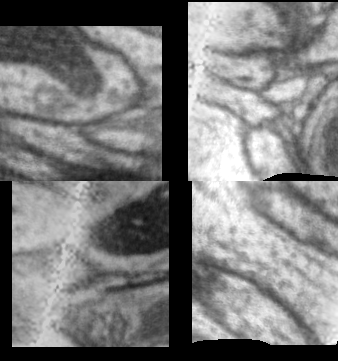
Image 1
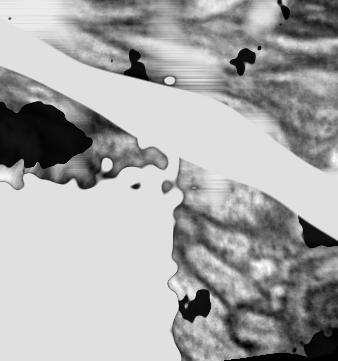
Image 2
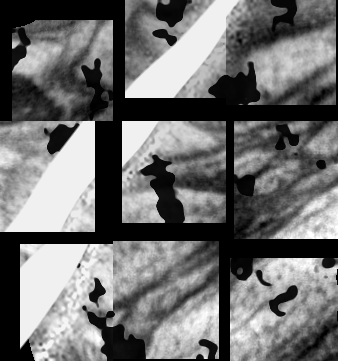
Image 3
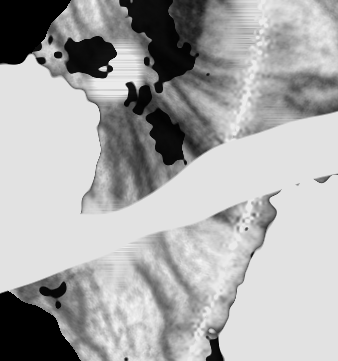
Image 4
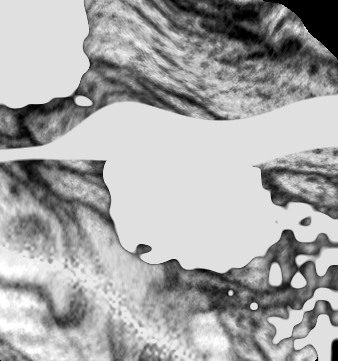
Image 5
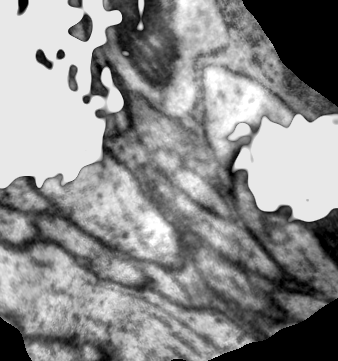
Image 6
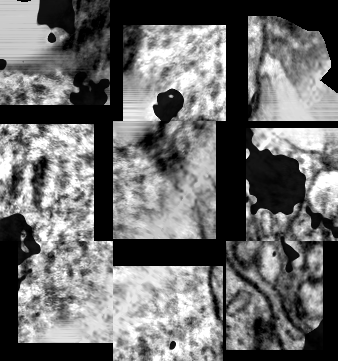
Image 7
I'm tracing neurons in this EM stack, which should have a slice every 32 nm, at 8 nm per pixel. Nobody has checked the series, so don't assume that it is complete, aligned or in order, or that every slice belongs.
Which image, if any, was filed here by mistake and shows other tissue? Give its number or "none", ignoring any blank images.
7

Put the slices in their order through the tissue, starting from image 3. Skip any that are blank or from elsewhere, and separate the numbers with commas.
3, 5, 4, 2, 6, 1

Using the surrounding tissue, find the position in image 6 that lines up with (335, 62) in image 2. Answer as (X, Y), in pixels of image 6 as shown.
(98, 55)

